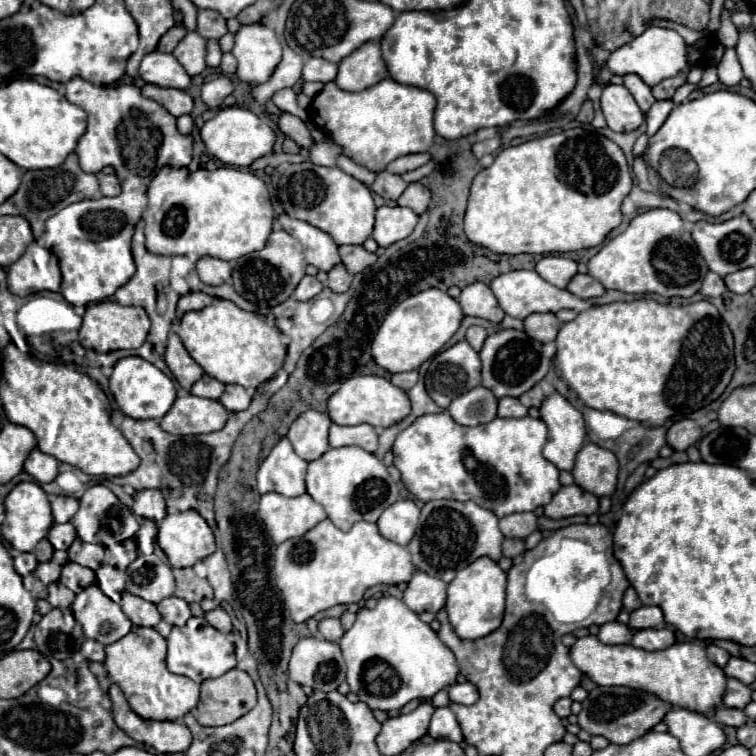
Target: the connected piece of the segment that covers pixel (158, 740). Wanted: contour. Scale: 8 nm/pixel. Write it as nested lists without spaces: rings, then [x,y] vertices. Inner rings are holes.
[[[116,684],[110,686],[108,694],[112,700],[114,722],[136,742],[152,746],[160,754],[176,754],[176,752],[186,752],[190,748],[192,734],[186,724],[140,718],[136,712],[132,712],[122,690]]]

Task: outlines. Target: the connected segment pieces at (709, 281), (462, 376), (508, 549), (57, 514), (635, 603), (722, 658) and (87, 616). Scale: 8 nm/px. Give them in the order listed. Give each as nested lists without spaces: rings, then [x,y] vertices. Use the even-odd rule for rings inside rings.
[[[708,272],[706,278],[704,278],[704,282],[702,282],[702,290],[700,292],[706,298],[718,298],[718,296],[722,296],[726,292],[726,284],[724,284],[724,280],[718,274]]]
[[[466,340],[438,352],[426,372],[426,390],[444,410],[450,406],[450,400],[458,398],[462,392],[470,392],[470,388],[476,388],[480,382],[482,362]]]
[[[504,540],[502,544],[502,554],[506,558],[516,558],[520,554],[524,554],[524,542],[522,540]]]
[[[52,496],[54,522],[68,522],[78,512],[78,500],[72,496]]]
[[[628,588],[628,590],[624,592],[622,604],[624,604],[624,608],[626,608],[628,612],[634,612],[634,608],[640,608],[640,606],[642,606],[642,602],[638,600],[638,594],[636,594],[634,588]]]
[[[710,644],[710,646],[706,648],[706,652],[708,652],[710,660],[714,660],[714,664],[718,664],[720,668],[724,668],[724,666],[726,666],[726,662],[730,660],[730,654],[728,654],[724,648],[716,646],[716,644]]]
[[[90,584],[72,604],[74,618],[82,624],[84,636],[102,642],[104,646],[118,642],[132,630],[132,622],[122,612],[120,604],[106,600],[96,584]]]

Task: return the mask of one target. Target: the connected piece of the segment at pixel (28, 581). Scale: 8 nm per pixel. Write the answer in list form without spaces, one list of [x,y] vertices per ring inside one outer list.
[[[34,574],[24,576],[24,588],[26,588],[34,598],[46,598],[46,596],[48,596],[46,586],[44,586],[44,584],[34,576]]]

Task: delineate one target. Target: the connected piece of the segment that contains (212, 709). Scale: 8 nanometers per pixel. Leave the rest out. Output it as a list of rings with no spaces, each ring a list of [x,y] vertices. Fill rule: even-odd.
[[[238,668],[204,680],[200,686],[200,702],[196,720],[202,726],[224,726],[256,706],[256,688],[250,676]]]

